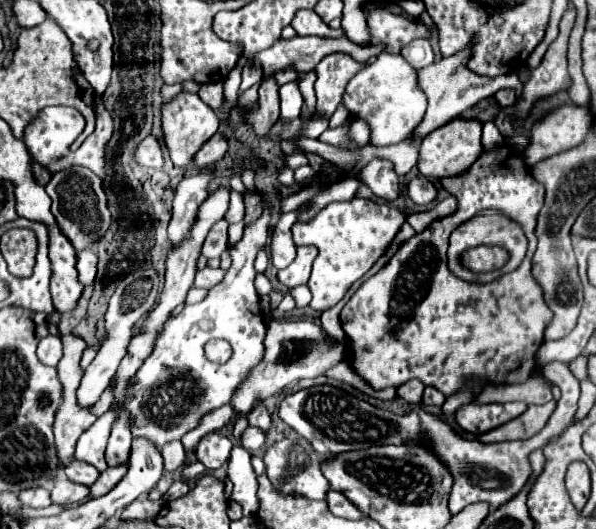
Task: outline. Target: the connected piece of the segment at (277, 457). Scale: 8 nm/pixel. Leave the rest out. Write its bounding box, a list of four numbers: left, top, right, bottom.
[263,439,329,499]

